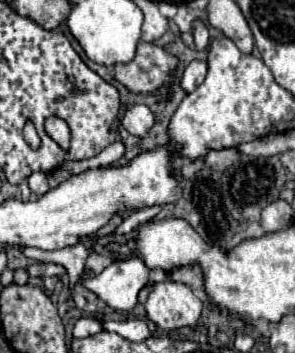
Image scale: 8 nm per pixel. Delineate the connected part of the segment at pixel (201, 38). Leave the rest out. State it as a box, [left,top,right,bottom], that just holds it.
[193,22,211,50]

